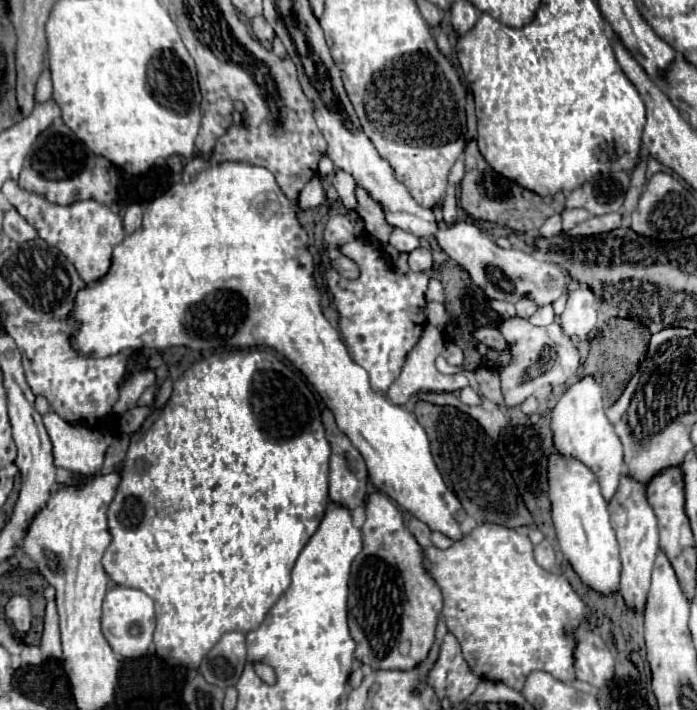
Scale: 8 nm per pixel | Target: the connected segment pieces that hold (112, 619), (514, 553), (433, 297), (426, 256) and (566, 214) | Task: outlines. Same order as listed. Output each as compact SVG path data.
M107 575L107 579L109 579L109 583L107 583L107 591L105 591L105 601L103 601L103 613L101 613L101 631L103 631L103 635L105 635L105 639L107 639L107 643L111 645L111 649L117 653L117 655L121 655L123 659L137 659L137 657L141 657L141 655L145 655L147 653L147 649L149 649L149 645L151 645L151 641L153 641L153 629L155 629L155 611L153 611L153 601L143 593L143 591L139 591L139 589L133 589L133 587L125 587L121 585L117 585L110 580L109 576Z
M411 519L407 529L423 547L423 567L439 585L445 605L443 619L463 649L463 657L477 677L503 681L513 689L523 689L527 673L543 669L559 681L573 681L573 649L575 639L571 631L587 619L587 607L579 595L571 589L569 581L559 575L539 567L533 559L533 545L527 535L517 533L495 523L481 523L463 539L453 543L449 549L437 549L431 543L431 529L419 519Z
M429 279L429 285L427 285L427 291L425 291L425 299L427 301L439 301L443 303L443 287L441 287L441 281L437 279Z
M417 247L409 253L409 267L411 271L431 271L431 251L425 247Z
M565 209L563 211L563 231L573 229L575 225L589 219L589 213L585 209Z

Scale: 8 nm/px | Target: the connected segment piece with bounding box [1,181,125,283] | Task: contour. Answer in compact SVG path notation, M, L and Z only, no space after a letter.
M7 181L1 189L7 201L31 223L35 225L39 237L47 241L47 245L57 247L79 271L85 283L99 281L111 267L111 253L115 245L125 239L123 221L117 213L97 201L77 201L73 205L61 207L37 193L29 193L17 185L17 181Z

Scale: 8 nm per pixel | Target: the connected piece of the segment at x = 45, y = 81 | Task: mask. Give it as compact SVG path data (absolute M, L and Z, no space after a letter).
M45 69L37 81L37 91L35 91L35 101L47 101L51 99L53 87L51 87L51 73L49 69Z

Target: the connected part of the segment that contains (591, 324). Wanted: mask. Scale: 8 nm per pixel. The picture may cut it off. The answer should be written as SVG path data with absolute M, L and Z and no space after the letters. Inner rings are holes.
M585 285L569 291L567 307L559 317L559 325L567 337L583 341L595 329L597 299Z

